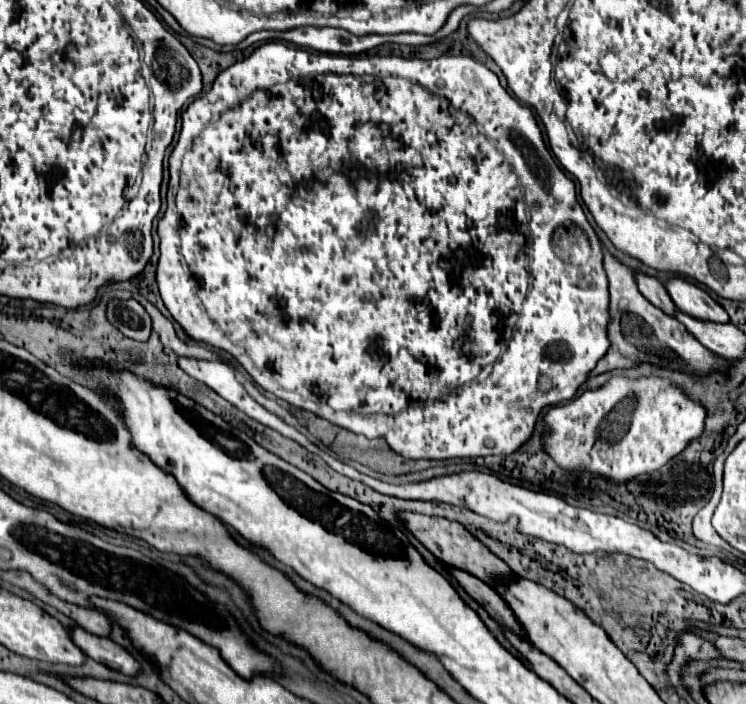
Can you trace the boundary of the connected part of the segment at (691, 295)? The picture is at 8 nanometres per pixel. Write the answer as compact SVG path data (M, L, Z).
M671 277L665 283L665 289L669 293L669 297L673 299L673 303L687 315L699 317L703 321L715 321L715 323L727 323L729 317L725 313L725 309L711 299L711 295L703 289L699 289L697 285L681 279L681 277Z

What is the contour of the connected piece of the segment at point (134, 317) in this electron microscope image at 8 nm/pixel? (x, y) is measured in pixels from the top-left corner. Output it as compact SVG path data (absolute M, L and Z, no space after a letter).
M111 299L107 303L107 321L135 341L147 341L151 335L151 317L135 299Z

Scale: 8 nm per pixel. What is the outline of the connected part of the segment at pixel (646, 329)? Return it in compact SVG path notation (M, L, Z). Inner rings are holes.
M601 245L603 249L603 269L607 273L609 279L609 315L611 321L607 325L607 337L609 337L609 351L605 353L605 357L597 363L597 367L589 373L589 377L601 375L605 371L611 369L629 369L635 367L637 363L649 361L649 363L659 363L663 367L669 367L673 371L681 371L681 373L693 373L697 377L703 377L711 371L711 361L715 361L715 365L719 365L719 355L707 351L699 341L695 341L695 337L691 337L691 333L687 333L687 329L683 329L683 325L679 325L679 321L675 321L675 317L663 313L659 307L651 305L637 289L635 279L633 279L633 271L623 265L621 261L617 261L605 245Z

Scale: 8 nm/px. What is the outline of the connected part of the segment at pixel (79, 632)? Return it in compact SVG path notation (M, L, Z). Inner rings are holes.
M77 627L71 631L73 641L81 645L81 649L97 663L107 665L109 669L115 671L123 671L129 677L135 677L141 673L141 665L135 661L135 657L123 649L121 645L117 645L115 641L107 639L107 637L95 637L91 633L87 633L85 629Z

